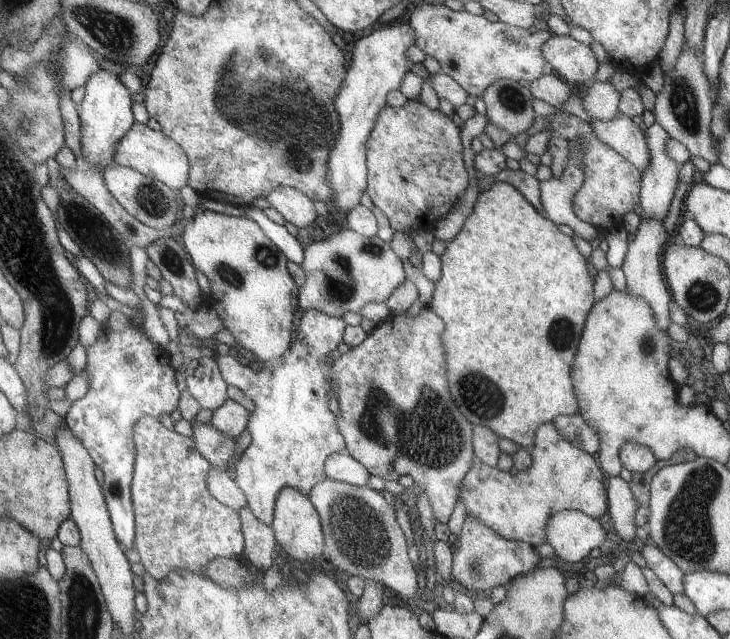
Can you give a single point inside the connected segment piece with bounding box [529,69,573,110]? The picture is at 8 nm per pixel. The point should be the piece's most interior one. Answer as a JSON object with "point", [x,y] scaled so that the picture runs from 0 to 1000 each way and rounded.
{"point":[755,138]}

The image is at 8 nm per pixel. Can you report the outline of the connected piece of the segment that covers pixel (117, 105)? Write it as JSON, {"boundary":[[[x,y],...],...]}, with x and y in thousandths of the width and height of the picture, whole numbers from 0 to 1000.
{"boundary":[[[142,106],[129,113],[129,119],[118,130],[116,138],[118,147],[108,171],[112,189],[112,249],[108,254],[116,263],[151,261],[156,250],[156,232],[184,197],[181,147],[164,128],[162,117],[145,113]]]}

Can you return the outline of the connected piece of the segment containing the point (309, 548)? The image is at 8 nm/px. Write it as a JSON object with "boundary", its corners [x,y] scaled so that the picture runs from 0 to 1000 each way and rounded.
{"boundary":[[[390,761],[381,772],[378,786],[378,801],[373,825],[377,833],[378,848],[386,854],[386,859],[395,870],[418,881],[430,883],[430,870],[441,864],[444,858],[444,840],[441,839],[441,820],[438,820],[438,806],[436,797],[425,786],[423,775],[414,773],[414,768],[405,767],[399,761]]]}

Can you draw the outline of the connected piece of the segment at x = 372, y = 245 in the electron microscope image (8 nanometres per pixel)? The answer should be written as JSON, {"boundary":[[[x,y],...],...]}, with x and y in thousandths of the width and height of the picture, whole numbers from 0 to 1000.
{"boundary":[[[474,355],[444,376],[425,380],[418,391],[412,415],[418,426],[419,441],[411,451],[411,482],[416,487],[422,484],[441,485],[449,495],[460,498],[471,495],[474,488],[493,488],[504,474],[529,473],[545,448],[558,437],[556,427],[553,427],[553,413],[540,397],[533,379],[527,379],[518,369],[496,369],[496,366]]]}

